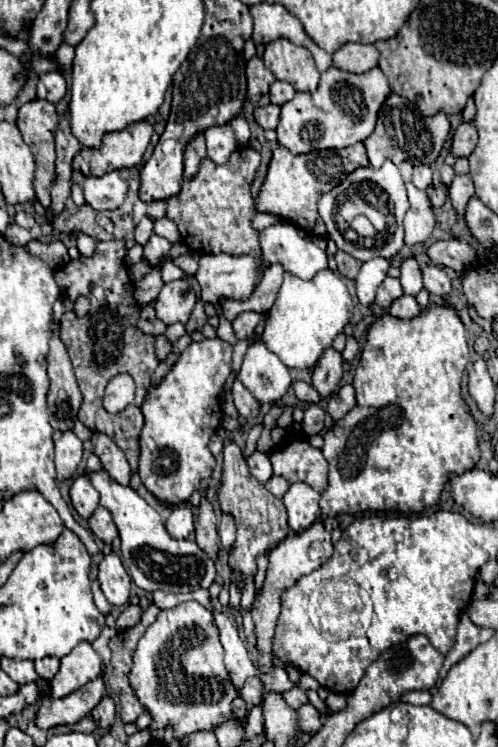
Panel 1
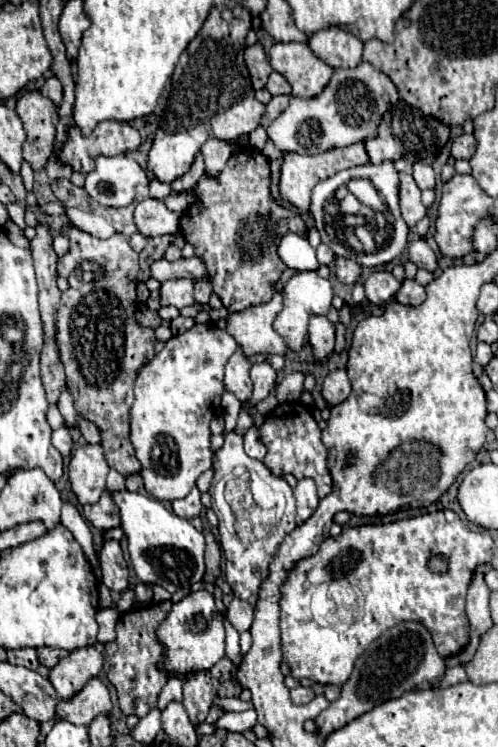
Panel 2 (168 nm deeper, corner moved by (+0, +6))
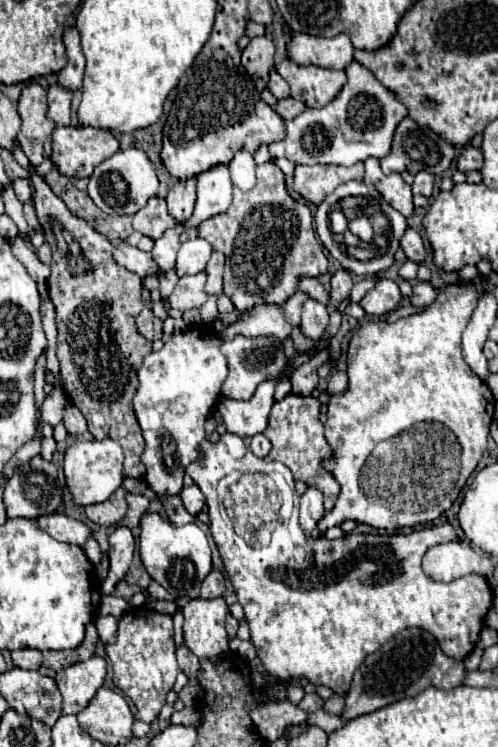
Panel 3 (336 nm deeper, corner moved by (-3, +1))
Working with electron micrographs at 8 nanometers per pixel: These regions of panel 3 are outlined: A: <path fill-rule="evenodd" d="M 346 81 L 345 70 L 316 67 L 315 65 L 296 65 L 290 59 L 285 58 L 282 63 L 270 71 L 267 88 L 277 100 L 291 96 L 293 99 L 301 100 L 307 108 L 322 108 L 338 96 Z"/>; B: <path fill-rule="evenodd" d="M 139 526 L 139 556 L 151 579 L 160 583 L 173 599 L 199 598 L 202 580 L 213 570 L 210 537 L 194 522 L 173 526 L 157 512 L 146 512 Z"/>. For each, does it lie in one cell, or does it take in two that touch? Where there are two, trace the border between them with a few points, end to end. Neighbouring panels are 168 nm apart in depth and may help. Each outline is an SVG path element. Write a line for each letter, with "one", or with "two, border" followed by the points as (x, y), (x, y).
A: two, border (274, 70), (287, 83), (291, 95)
B: one

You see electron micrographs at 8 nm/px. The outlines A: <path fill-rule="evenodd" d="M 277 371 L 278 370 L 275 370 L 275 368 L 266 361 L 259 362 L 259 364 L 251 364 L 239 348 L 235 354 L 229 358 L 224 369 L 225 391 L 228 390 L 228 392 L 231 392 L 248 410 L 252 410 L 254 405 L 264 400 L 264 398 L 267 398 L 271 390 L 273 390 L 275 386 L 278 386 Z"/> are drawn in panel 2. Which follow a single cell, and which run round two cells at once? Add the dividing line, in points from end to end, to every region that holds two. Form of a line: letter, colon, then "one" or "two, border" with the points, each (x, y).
A: two, border (252, 364), (249, 368), (251, 394), (245, 404)

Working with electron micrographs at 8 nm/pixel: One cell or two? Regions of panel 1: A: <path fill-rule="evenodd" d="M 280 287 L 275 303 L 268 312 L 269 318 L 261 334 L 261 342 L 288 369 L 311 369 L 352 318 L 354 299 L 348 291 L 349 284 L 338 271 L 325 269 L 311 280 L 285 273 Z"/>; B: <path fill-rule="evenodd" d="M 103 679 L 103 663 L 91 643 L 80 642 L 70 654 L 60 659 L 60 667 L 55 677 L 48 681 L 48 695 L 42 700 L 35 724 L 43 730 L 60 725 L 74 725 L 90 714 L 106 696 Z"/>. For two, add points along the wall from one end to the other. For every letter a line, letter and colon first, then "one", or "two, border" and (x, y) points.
A: one
B: two, border (102, 676), (100, 675), (87, 681), (63, 697), (55, 698), (47, 695)

